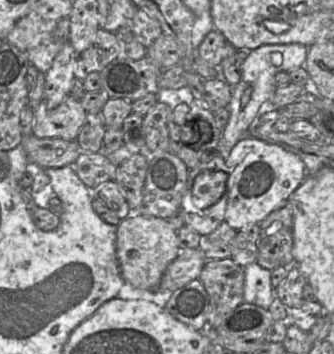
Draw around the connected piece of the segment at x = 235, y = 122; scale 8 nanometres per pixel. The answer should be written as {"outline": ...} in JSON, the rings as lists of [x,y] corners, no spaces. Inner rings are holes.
{"outline":[[[299,43],[263,45],[248,52],[242,64],[240,81],[232,87],[228,105],[229,120],[219,142],[218,153],[226,161],[236,143],[248,135],[250,126],[268,110],[276,108],[271,104],[275,91],[276,74],[280,71],[305,67],[308,47]]]}

